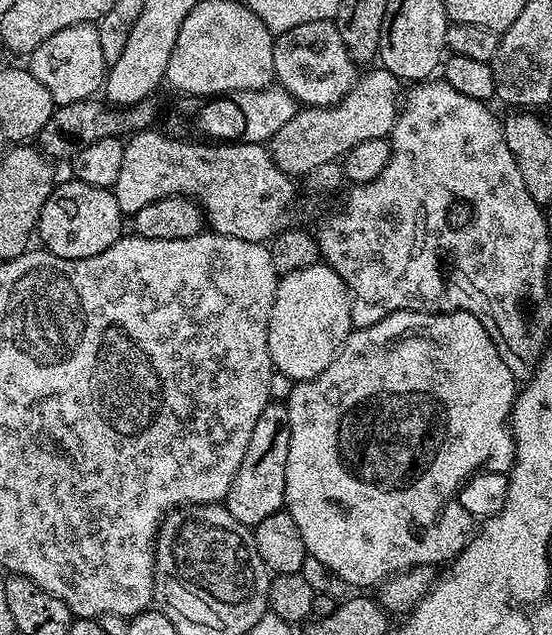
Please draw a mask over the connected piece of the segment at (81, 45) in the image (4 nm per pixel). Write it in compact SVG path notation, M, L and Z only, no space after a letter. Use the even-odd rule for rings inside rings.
M77 23L68 25L68 29L60 29L60 33L52 33L48 41L30 52L28 70L32 77L36 77L36 81L40 81L40 85L44 85L44 89L48 89L48 93L52 93L55 104L95 98L103 90L108 70L106 58L100 49L97 26L92 23Z

